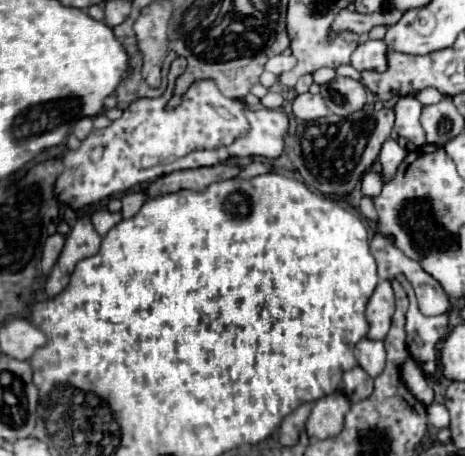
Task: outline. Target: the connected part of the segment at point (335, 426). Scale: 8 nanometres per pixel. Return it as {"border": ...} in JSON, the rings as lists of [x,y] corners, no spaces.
{"border":[[[334,392],[316,400],[312,414],[306,422],[308,438],[324,440],[336,436],[344,426],[344,416],[348,410],[350,410],[350,402],[344,396],[344,392]]]}

